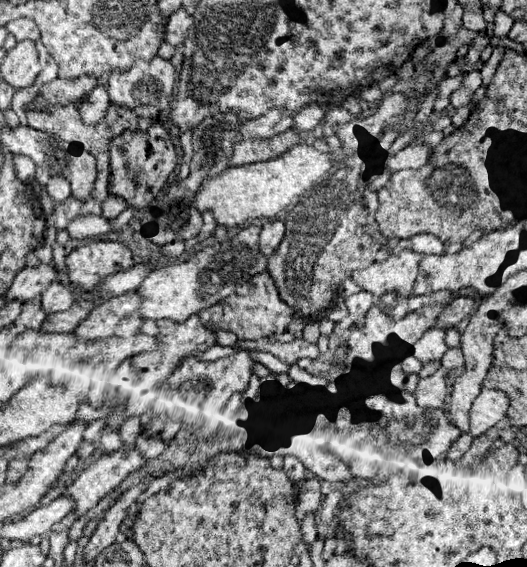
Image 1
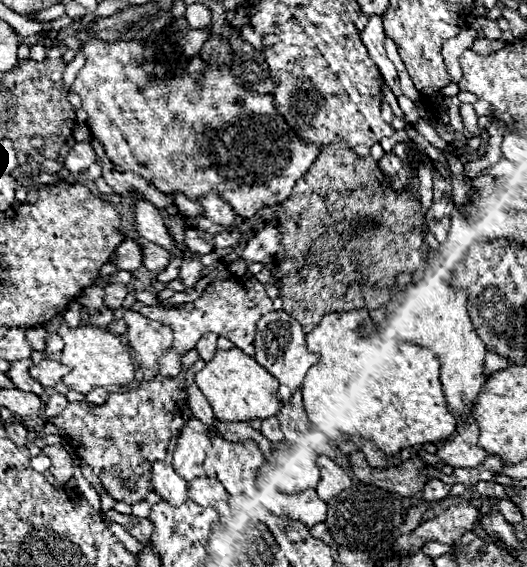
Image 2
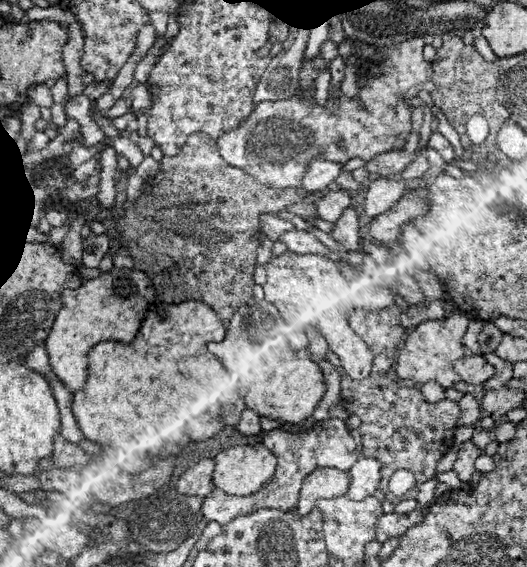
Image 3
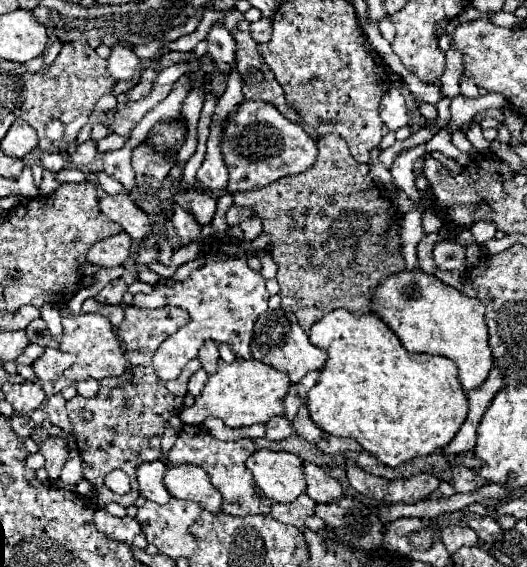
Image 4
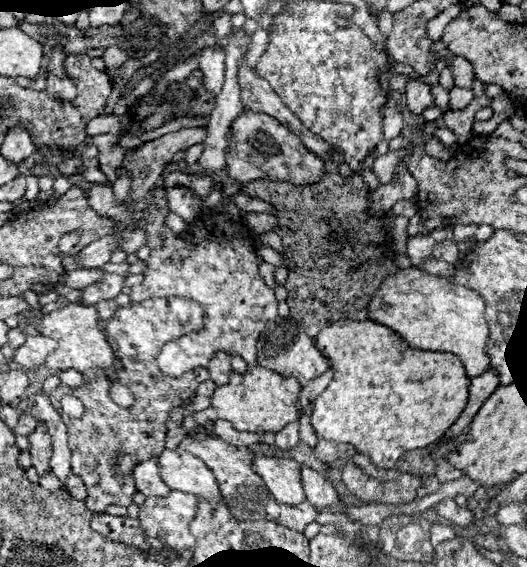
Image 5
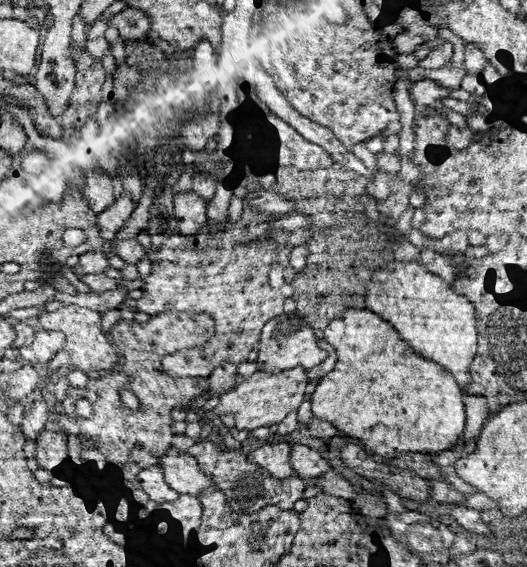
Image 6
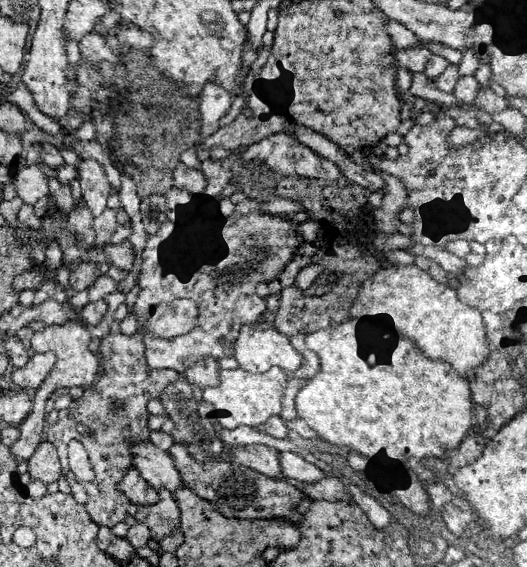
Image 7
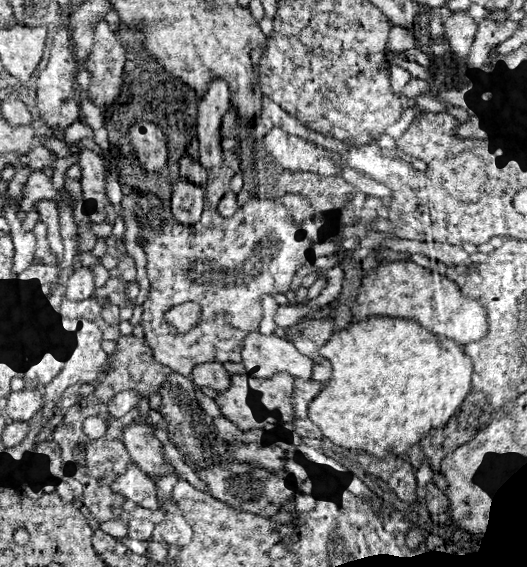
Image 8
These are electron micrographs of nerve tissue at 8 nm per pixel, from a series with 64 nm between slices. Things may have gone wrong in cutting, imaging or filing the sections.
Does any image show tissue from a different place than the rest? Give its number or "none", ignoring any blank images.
1

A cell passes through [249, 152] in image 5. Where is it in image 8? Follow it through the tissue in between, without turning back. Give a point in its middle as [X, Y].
[467, 198]

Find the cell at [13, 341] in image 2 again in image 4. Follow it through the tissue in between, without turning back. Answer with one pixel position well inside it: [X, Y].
[6, 347]

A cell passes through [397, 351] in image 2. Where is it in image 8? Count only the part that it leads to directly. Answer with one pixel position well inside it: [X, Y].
[391, 388]

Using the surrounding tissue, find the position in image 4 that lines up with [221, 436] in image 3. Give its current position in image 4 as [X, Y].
[303, 441]

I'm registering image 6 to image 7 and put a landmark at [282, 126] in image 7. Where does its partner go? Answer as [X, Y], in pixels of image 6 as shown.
[277, 116]

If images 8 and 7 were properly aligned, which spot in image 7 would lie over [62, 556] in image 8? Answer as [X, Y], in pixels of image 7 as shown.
[67, 557]

